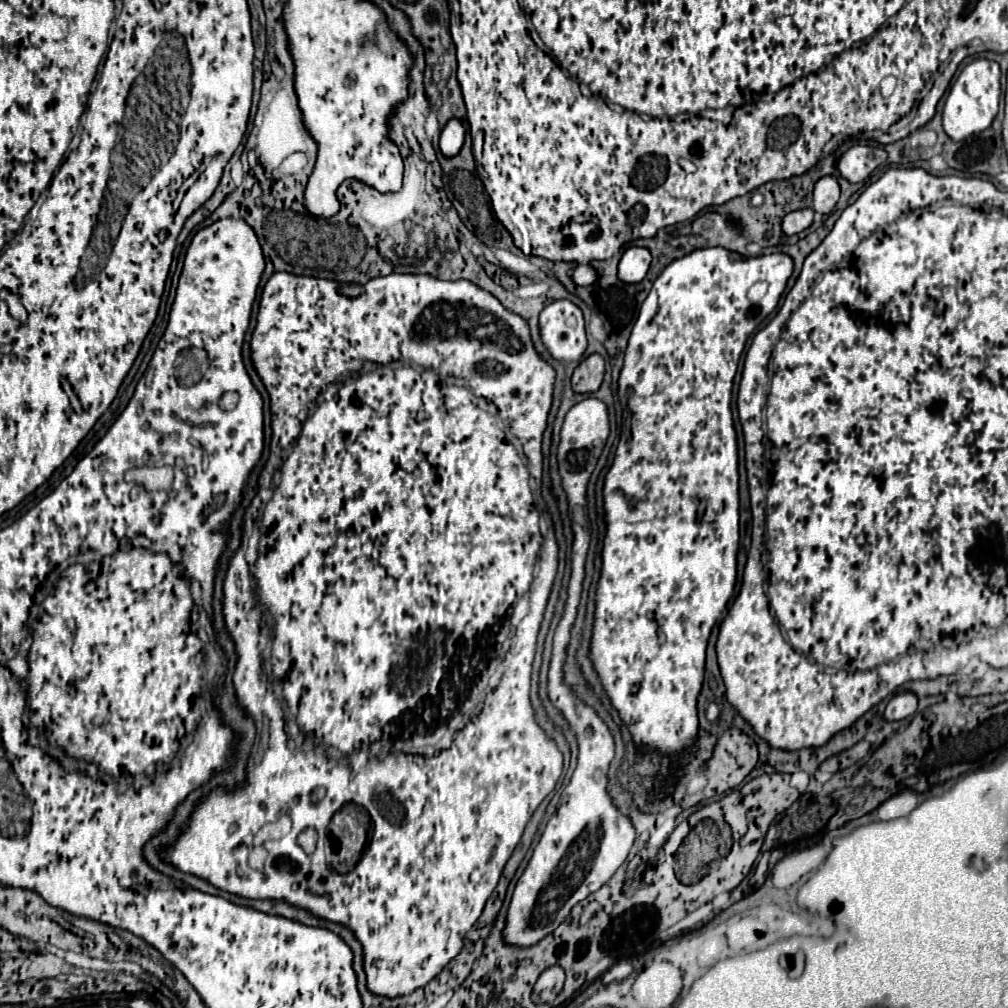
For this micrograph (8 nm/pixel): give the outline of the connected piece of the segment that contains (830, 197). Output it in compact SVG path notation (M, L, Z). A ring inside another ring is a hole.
M822 176L814 184L814 210L818 214L828 214L840 198L840 186L834 176Z

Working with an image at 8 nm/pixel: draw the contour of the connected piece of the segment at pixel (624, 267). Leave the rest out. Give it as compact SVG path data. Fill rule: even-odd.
M632 246L622 254L620 266L618 266L618 276L620 280L624 280L626 284L636 284L640 282L652 262L652 254L648 248L642 246Z

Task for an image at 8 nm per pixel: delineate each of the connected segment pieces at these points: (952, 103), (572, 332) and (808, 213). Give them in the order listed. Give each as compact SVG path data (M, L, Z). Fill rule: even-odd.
M976 58L956 78L956 82L950 88L950 94L944 102L944 112L942 112L942 124L944 132L952 140L962 140L970 134L986 130L994 116L998 114L998 104L1000 104L1000 66L994 60L988 58Z
M556 300L540 314L540 332L546 350L560 362L570 364L584 358L588 348L582 310L570 300Z
M794 210L790 214L786 214L784 222L782 222L782 230L786 236L794 236L798 232L802 232L804 228L808 228L812 224L814 212L812 210Z

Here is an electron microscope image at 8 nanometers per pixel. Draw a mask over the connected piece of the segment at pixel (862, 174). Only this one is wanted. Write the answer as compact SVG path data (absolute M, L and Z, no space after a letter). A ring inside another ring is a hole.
M854 144L838 160L838 172L852 184L865 182L887 159L884 148Z

